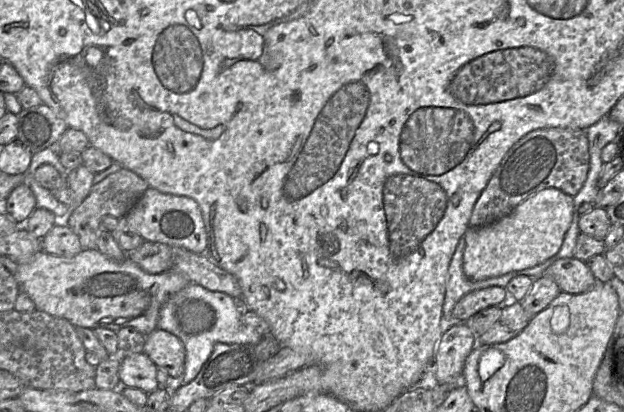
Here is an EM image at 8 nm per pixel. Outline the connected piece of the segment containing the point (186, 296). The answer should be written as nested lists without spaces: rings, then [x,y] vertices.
[[[190,283],[164,303],[159,312],[157,328],[174,334],[184,344],[186,357],[182,385],[195,379],[216,344],[254,344],[261,339],[263,335],[243,324],[241,316],[244,309],[239,302],[241,300],[235,300],[226,293]]]

